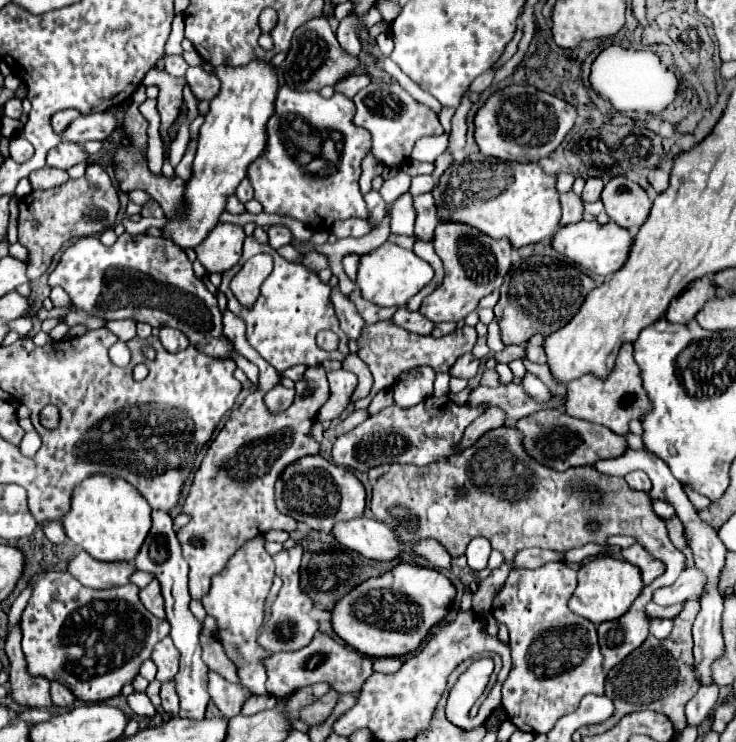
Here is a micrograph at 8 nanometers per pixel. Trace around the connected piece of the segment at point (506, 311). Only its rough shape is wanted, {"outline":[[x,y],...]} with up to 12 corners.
{"outline":[[560,258],[512,262],[502,342],[550,336],[596,282]]}

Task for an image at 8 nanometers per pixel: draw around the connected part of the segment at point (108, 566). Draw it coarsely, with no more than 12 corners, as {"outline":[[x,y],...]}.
{"outline":[[80,552],[68,572],[100,590],[128,584],[136,566]]}

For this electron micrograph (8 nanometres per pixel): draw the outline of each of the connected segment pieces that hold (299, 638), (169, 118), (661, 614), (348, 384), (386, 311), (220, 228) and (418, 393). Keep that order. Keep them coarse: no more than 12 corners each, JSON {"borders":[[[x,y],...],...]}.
{"borders":[[[302,546],[272,556],[282,590],[262,624],[268,652],[308,646],[318,632],[300,588]],[[150,68],[141,82],[160,88],[158,110],[162,116],[159,133],[171,145],[168,126],[182,106],[186,78],[168,76]],[[650,602],[645,607],[651,618],[674,618],[685,602],[660,606]],[[328,372],[332,396],[317,419],[334,420],[350,404],[356,374]],[[358,288],[350,294],[366,324],[390,320],[396,306],[382,308],[364,300]],[[218,224],[196,246],[208,272],[226,272],[242,256],[242,226]],[[432,368],[400,374],[394,404],[412,408],[432,394]]]}

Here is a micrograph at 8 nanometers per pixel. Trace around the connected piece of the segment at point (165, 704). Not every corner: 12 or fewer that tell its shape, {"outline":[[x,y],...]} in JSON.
{"outline":[[174,678],[162,684],[160,698],[164,712],[178,714]]}

